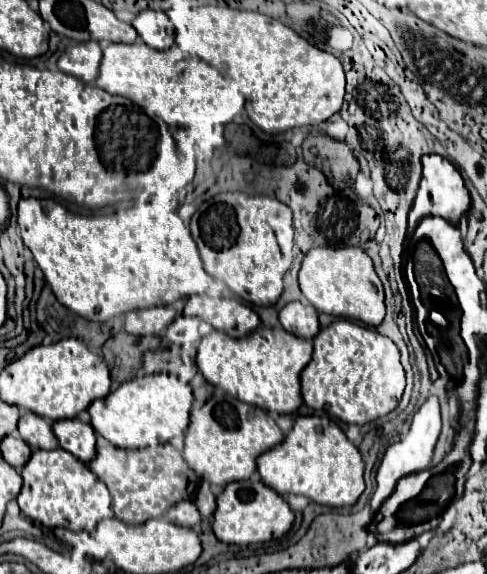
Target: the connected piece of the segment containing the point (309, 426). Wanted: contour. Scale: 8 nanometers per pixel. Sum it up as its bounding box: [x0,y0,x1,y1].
[258,416,364,506]

